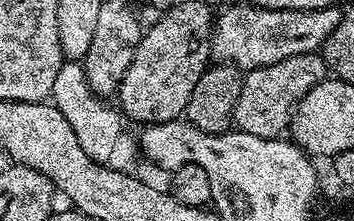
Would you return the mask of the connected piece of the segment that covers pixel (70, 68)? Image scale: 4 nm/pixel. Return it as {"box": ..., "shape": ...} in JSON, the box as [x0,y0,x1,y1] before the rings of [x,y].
{"box":[52,60,124,164],"shape":[[[78,60],[63,61],[60,72],[56,72],[56,84],[52,84],[52,104],[68,120],[72,132],[76,132],[76,140],[80,140],[80,148],[84,148],[87,156],[106,164],[114,154],[114,145],[122,138],[124,115],[121,109],[113,105],[105,106],[102,101],[103,99],[90,89],[85,65]]]}

